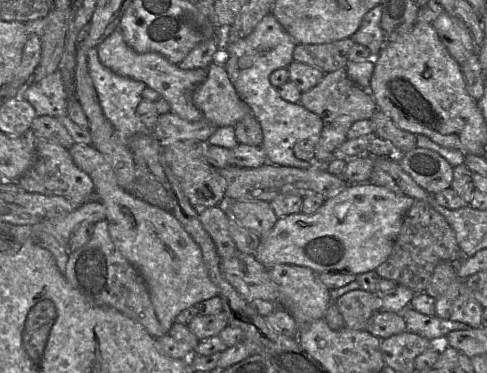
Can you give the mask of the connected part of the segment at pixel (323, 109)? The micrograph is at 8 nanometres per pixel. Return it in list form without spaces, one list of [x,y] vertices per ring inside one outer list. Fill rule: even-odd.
[[[344,69],[324,74],[320,83],[302,93],[300,104],[317,114],[324,124],[330,123],[340,116],[349,116],[353,122],[372,119],[378,110],[372,94],[352,81]]]

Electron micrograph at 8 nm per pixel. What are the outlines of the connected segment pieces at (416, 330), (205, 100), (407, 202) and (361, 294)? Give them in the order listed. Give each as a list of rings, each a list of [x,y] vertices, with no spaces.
[[[410,307],[399,313],[406,323],[406,330],[430,340],[433,345],[444,344],[448,333],[458,330],[468,330],[466,324],[444,320],[435,316],[421,314]]]
[[[120,29],[97,47],[101,64],[112,72],[143,82],[157,91],[170,105],[171,112],[188,121],[207,121],[217,128],[233,126],[251,109],[239,96],[223,65],[223,59],[204,68],[183,70],[155,52],[138,53],[130,48]]]
[[[351,183],[336,196],[327,198],[313,214],[300,212],[278,218],[274,227],[261,237],[256,257],[267,269],[276,264],[293,264],[308,267],[315,273],[339,271],[359,275],[374,271],[391,254],[403,219],[415,201],[373,183]]]
[[[363,289],[342,295],[336,303],[346,328],[356,331],[366,331],[368,321],[380,311],[381,307],[379,295]]]

